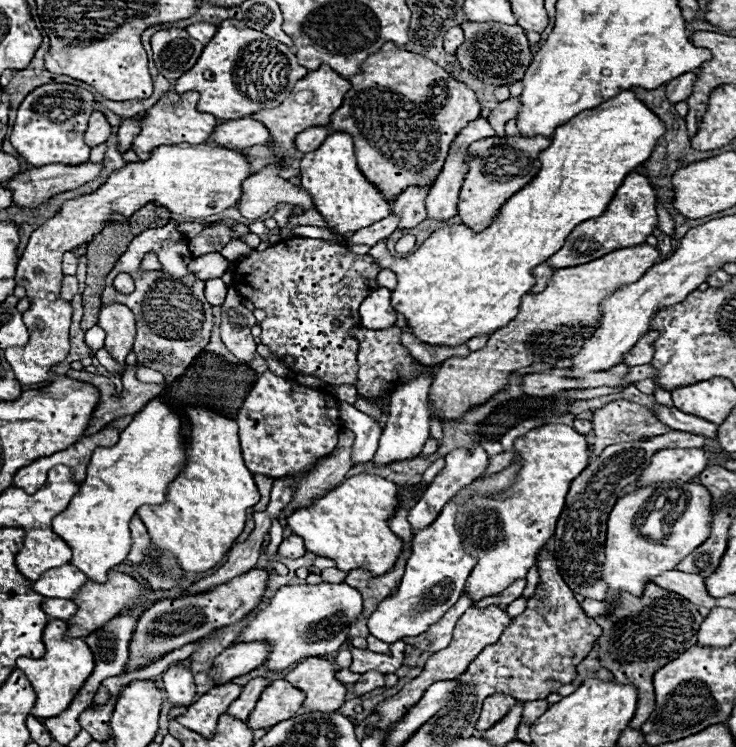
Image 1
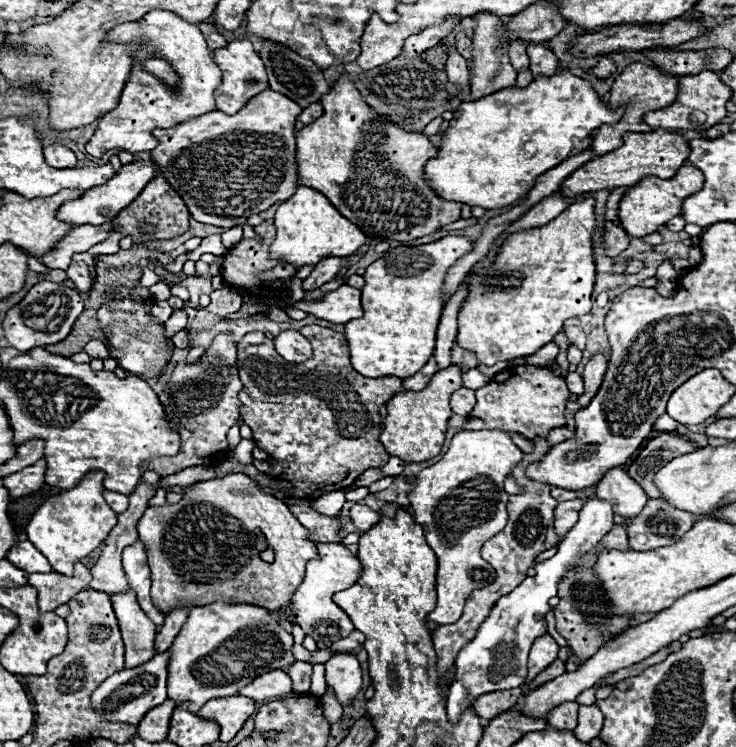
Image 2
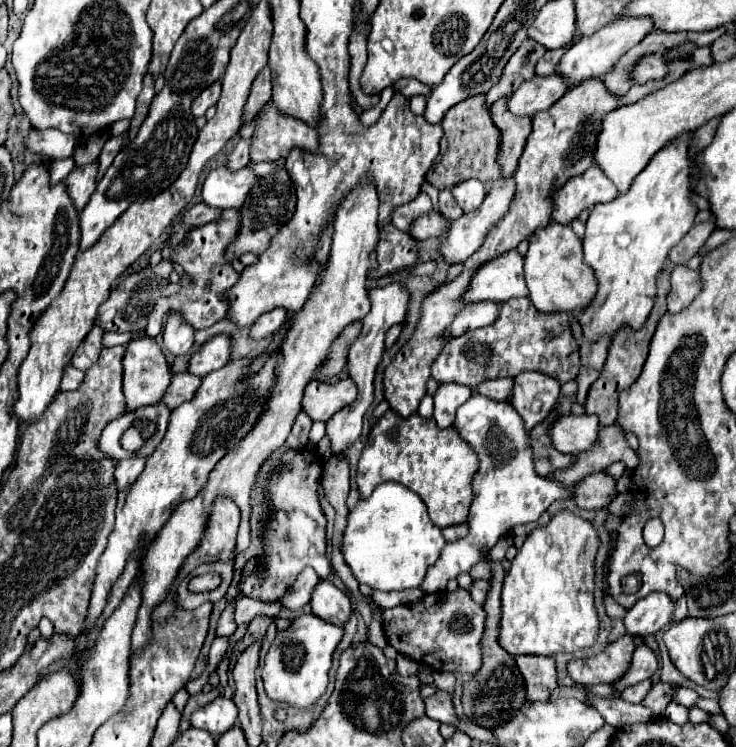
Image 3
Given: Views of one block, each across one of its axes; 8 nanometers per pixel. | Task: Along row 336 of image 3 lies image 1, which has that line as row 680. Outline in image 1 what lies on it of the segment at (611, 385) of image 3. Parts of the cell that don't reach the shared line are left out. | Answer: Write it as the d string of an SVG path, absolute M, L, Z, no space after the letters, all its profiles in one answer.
M646 584L644 596L620 592L618 604L612 608L612 612L594 620L604 630L598 638L600 664L612 672L618 684L636 684L636 688L640 688L640 700L634 718L630 720L630 728L638 730L654 710L654 672L696 644L698 628L704 618L700 616L696 604L684 600L684 596L676 596L674 592L668 592L656 584Z

